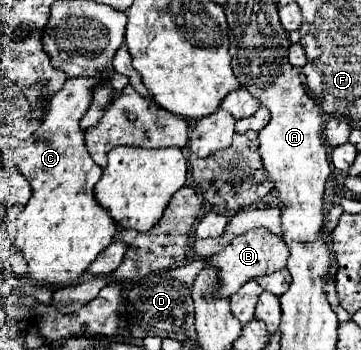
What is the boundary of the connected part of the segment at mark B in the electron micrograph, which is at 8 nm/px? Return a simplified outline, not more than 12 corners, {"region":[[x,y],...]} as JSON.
{"region":[[267,229],[237,235],[209,257],[219,297],[283,269],[285,241]]}

